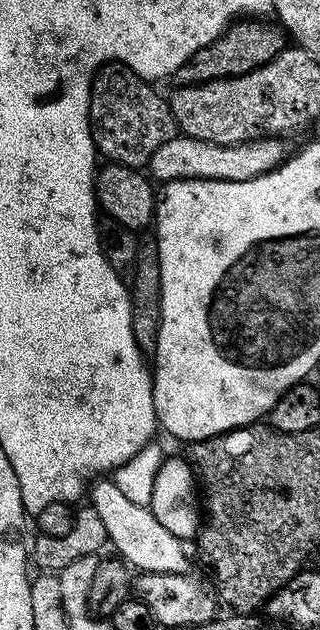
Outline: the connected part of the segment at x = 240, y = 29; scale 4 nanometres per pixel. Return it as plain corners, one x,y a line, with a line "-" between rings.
238,19
222,32
212,43
200,47
196,55
192,55
179,69
172,74
175,86
203,85
225,77
239,77
248,71
256,71
264,63
268,63
286,47
285,32
277,26
269,25
266,19

